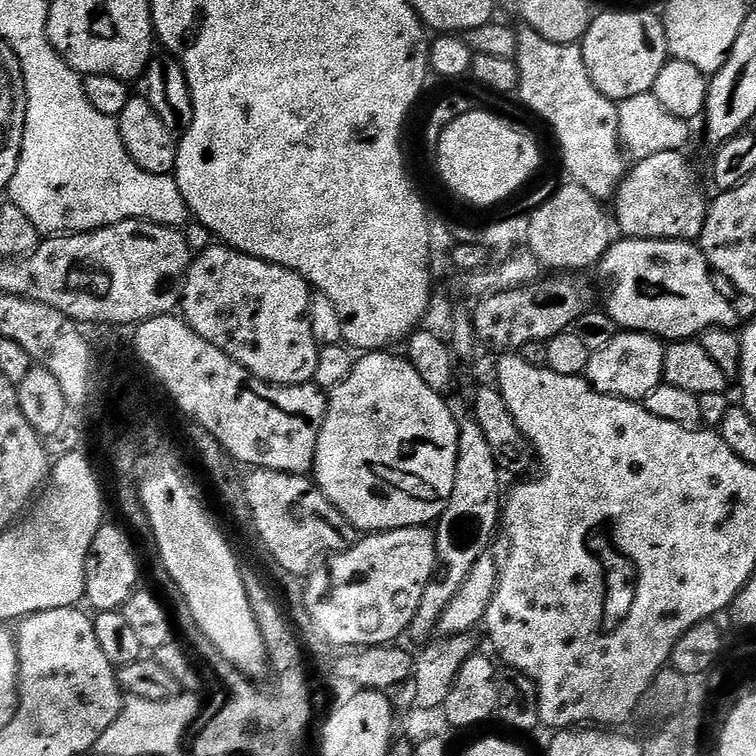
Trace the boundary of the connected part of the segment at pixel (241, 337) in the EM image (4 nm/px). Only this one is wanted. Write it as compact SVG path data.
M216 242L188 268L182 316L206 342L218 346L259 380L307 384L315 381L320 353L307 318L309 295L310 285L300 273Z

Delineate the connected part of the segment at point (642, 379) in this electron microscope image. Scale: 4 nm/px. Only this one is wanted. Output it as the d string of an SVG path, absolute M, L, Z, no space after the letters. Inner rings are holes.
M617 331L614 342L588 357L586 379L597 392L623 400L643 402L646 394L662 383L664 378L665 341L645 332Z

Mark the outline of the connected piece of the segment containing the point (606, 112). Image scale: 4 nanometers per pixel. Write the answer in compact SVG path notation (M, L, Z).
M530 27L521 29L516 32L514 57L520 79L518 97L534 115L541 116L552 127L560 143L567 179L582 186L582 190L595 200L611 201L626 173L626 152L620 143L617 101L607 100L602 90L594 86L586 70L584 49L579 43L559 44Z

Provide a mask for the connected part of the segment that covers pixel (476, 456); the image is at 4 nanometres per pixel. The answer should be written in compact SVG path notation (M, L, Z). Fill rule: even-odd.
M461 417L459 426L458 462L455 463L454 489L446 510L437 520L434 535L436 568L433 580L423 590L422 600L415 611L411 626L406 633L407 639L421 648L429 643L440 621L442 613L449 605L450 599L461 589L474 562L489 549L489 542L498 530L502 518L502 492L500 496L501 471L497 466L482 428L475 417Z

